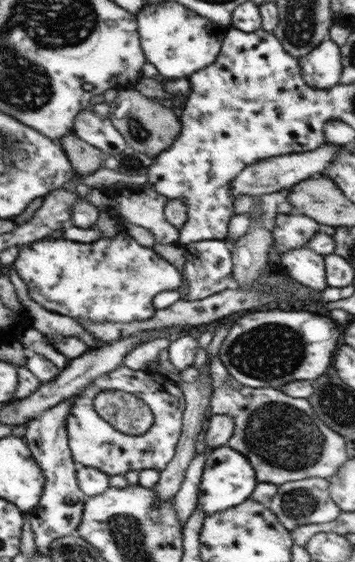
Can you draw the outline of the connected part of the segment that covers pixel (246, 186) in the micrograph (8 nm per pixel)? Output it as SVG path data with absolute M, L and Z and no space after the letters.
M327 143L311 151L306 150L301 153L285 154L279 157L259 160L243 168L242 172L239 172L238 176L232 179L229 190L231 197L234 200L237 196L242 196L243 194L260 197L270 192L278 192L281 188L290 189L295 184L302 182L302 180L324 172L333 163L331 160L337 159L338 153L339 148L337 145Z

